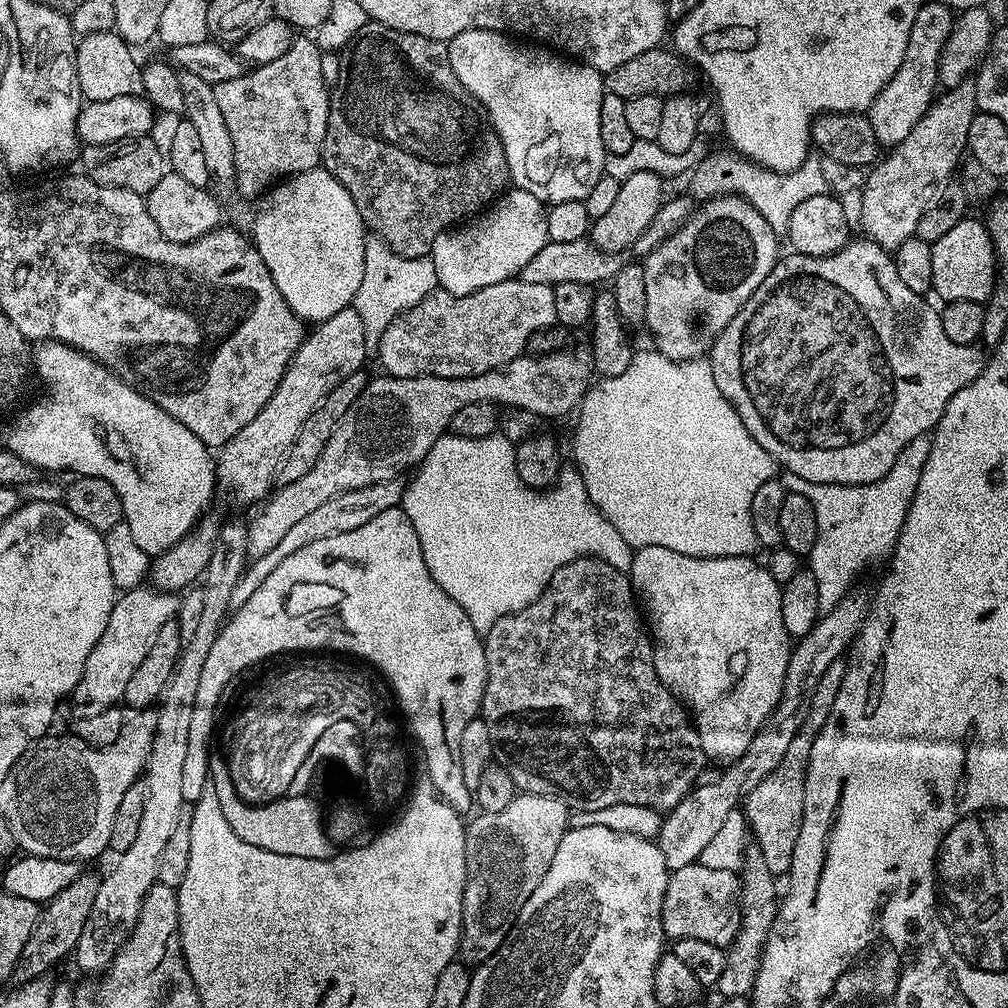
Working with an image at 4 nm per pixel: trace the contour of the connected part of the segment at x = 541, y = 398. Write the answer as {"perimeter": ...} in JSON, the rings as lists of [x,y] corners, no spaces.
{"perimeter":[[[571,346],[565,348],[563,351],[557,351],[557,352],[550,352],[546,353],[544,355],[533,355],[533,354],[525,354],[523,356],[519,356],[518,358],[514,358],[505,366],[504,368],[495,368],[494,370],[490,370],[486,374],[478,374],[477,376],[471,376],[470,378],[456,378],[454,380],[451,380],[450,378],[434,378],[433,376],[415,376],[414,378],[398,378],[397,376],[389,376],[387,374],[380,374],[380,377],[377,378],[372,378],[369,379],[368,385],[365,386],[365,388],[362,390],[362,394],[358,394],[358,398],[354,402],[354,406],[350,406],[350,410],[346,410],[346,414],[342,414],[342,422],[338,422],[338,426],[334,430],[334,434],[330,436],[330,440],[326,444],[326,448],[322,452],[321,458],[318,458],[318,462],[314,464],[314,469],[310,470],[309,474],[306,474],[305,478],[298,479],[297,482],[290,483],[290,484],[285,484],[281,485],[272,495],[271,498],[263,505],[265,506],[264,509],[261,510],[260,513],[257,514],[256,516],[256,521],[251,521],[251,523],[248,524],[248,555],[249,557],[255,558],[260,555],[264,555],[269,553],[270,550],[273,550],[274,546],[278,544],[279,541],[285,535],[288,533],[289,529],[292,529],[293,525],[297,524],[297,522],[301,521],[303,517],[305,517],[306,514],[312,513],[313,510],[317,509],[318,506],[322,505],[324,502],[328,502],[330,498],[334,498],[336,495],[342,494],[344,491],[350,491],[350,490],[358,490],[359,487],[366,487],[366,486],[372,486],[374,483],[380,483],[380,482],[386,482],[387,480],[394,479],[396,477],[403,477],[405,475],[404,471],[409,468],[409,470],[415,469],[418,465],[421,464],[422,461],[425,460],[428,456],[428,451],[440,441],[441,436],[445,435],[451,429],[452,427],[452,419],[454,418],[454,414],[458,414],[458,410],[462,410],[462,406],[470,406],[474,402],[482,402],[483,400],[487,402],[487,404],[495,404],[497,406],[503,406],[505,409],[507,408],[521,408],[522,410],[530,411],[530,413],[534,414],[538,418],[544,418],[544,416],[564,416],[567,414],[567,412],[572,412],[575,413],[577,409],[580,407],[580,402],[583,400],[585,394],[588,393],[588,389],[590,385],[593,383],[594,380],[594,369],[592,366],[592,354],[591,351],[587,347],[584,348],[578,348],[578,346]]]}

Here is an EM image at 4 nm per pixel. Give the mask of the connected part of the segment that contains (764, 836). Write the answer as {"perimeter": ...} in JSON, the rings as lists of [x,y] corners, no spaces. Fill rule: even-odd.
{"perimeter":[[[843,659],[830,662],[830,666],[822,673],[817,688],[814,689],[810,714],[806,714],[806,722],[802,722],[802,730],[794,734],[794,742],[790,742],[782,762],[778,762],[776,769],[766,774],[766,778],[758,782],[758,786],[754,786],[754,790],[742,804],[742,811],[751,835],[767,855],[770,870],[777,878],[783,877],[792,865],[794,846],[798,843],[798,830],[802,830],[810,750],[814,746],[814,738],[820,733],[830,714],[830,706],[834,706],[834,698],[838,698],[838,690],[842,690],[842,678],[845,674],[846,663]]]}

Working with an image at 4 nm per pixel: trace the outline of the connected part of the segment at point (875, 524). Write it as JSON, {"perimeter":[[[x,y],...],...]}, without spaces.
{"perimeter":[[[918,434],[918,438],[898,454],[888,473],[878,482],[869,484],[806,482],[806,478],[798,478],[798,474],[793,472],[783,473],[785,489],[806,494],[810,506],[814,506],[814,518],[818,518],[818,538],[814,538],[814,550],[806,557],[806,564],[814,574],[814,582],[818,582],[821,613],[834,610],[842,598],[853,591],[856,576],[863,574],[864,567],[875,556],[887,557],[895,549],[931,449],[931,435]]]}

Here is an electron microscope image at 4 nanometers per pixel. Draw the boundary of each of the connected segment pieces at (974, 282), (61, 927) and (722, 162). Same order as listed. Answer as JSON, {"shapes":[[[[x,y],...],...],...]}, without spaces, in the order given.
{"shapes":[[[[965,218],[958,222],[942,238],[934,241],[932,246],[932,257],[930,263],[934,266],[934,278],[932,279],[932,292],[941,296],[944,302],[978,302],[984,304],[992,299],[992,291],[998,283],[998,269],[996,267],[996,255],[992,239],[988,233],[988,225],[983,219],[972,220]]],[[[80,874],[70,882],[64,890],[59,890],[56,897],[41,907],[40,917],[34,926],[34,934],[26,942],[22,950],[22,958],[18,958],[14,973],[17,981],[39,980],[59,962],[63,956],[71,957],[76,951],[76,943],[82,935],[82,926],[86,926],[86,918],[90,918],[90,910],[94,906],[94,894],[98,894],[100,876]]],[[[713,152],[694,169],[689,177],[689,195],[695,201],[711,200],[715,196],[738,195],[748,200],[752,206],[768,222],[778,236],[785,235],[789,228],[794,209],[808,198],[825,196],[829,193],[826,176],[822,173],[821,159],[817,155],[809,155],[798,171],[770,171],[759,164],[744,158],[739,153]]]]}

